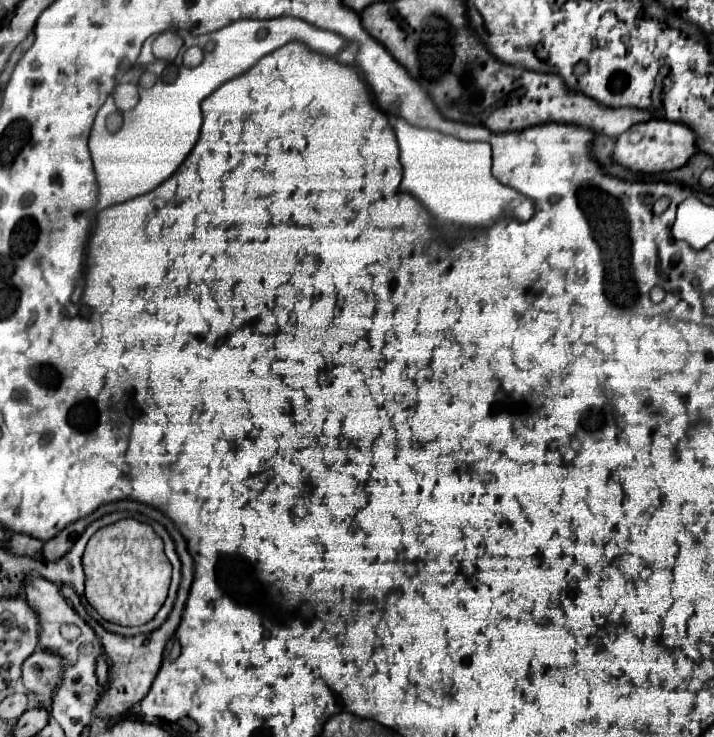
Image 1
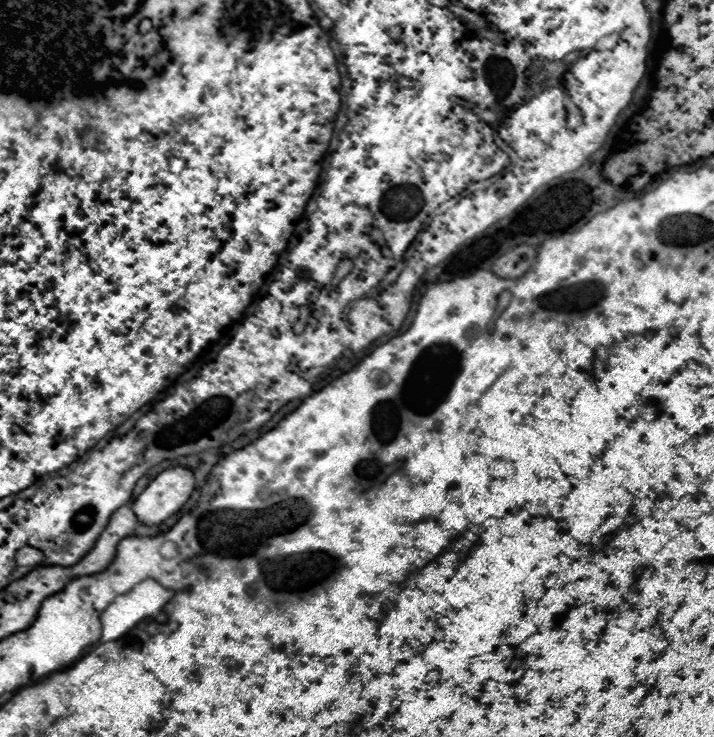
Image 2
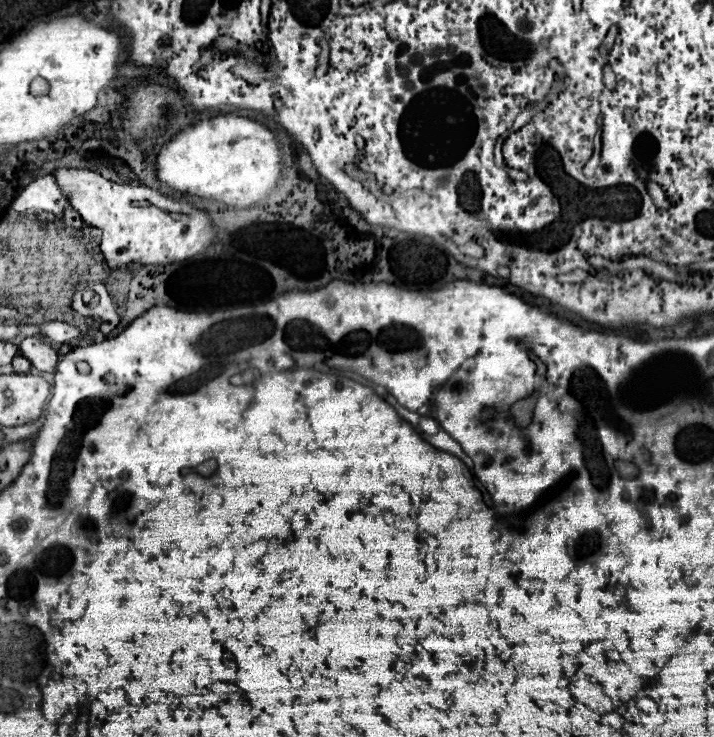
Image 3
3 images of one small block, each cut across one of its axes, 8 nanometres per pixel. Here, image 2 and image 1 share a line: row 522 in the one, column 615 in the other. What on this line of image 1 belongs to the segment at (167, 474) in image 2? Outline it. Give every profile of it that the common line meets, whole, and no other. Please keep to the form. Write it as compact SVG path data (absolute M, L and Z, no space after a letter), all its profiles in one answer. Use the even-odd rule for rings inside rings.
M652 118L648 122L634 124L616 140L614 160L634 172L652 172L652 174L660 170L668 172L668 170L682 168L698 152L696 142L698 142L698 136L690 126L680 122L670 122L666 118Z

